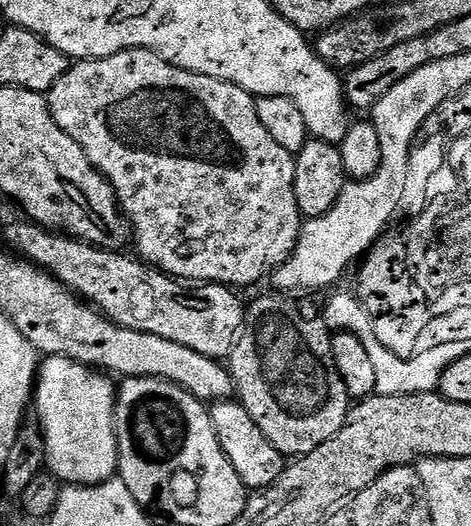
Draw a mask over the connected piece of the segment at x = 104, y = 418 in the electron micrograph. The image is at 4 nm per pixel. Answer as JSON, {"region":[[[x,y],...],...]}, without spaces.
{"region":[[[49,356],[40,363],[33,389],[33,409],[39,415],[37,427],[43,434],[46,471],[64,485],[104,484],[116,475],[119,466],[119,443],[115,437],[115,400],[117,388],[110,375],[64,356]]]}

